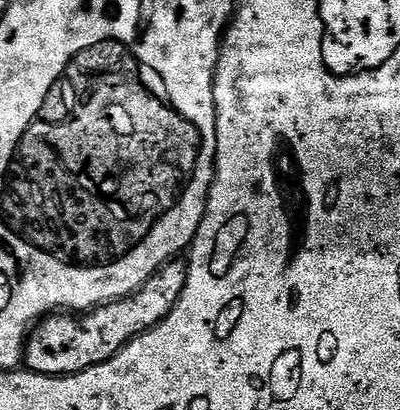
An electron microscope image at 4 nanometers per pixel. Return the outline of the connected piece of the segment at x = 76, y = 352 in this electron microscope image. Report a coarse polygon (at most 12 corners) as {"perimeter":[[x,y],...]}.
{"perimeter":[[184,262],[134,295],[42,319],[24,366],[74,375],[106,363],[168,317]]}

